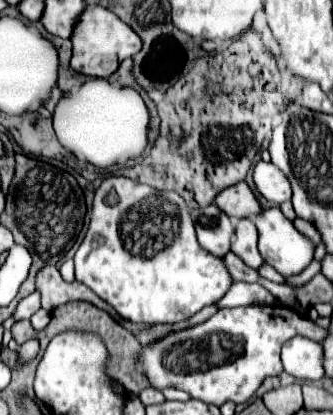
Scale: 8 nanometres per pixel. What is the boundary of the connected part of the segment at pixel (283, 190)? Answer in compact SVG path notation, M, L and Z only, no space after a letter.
M259 161L253 169L253 179L255 179L259 193L267 201L281 205L287 199L291 199L291 183L287 181L287 175L279 171L279 167L265 163L265 161Z

